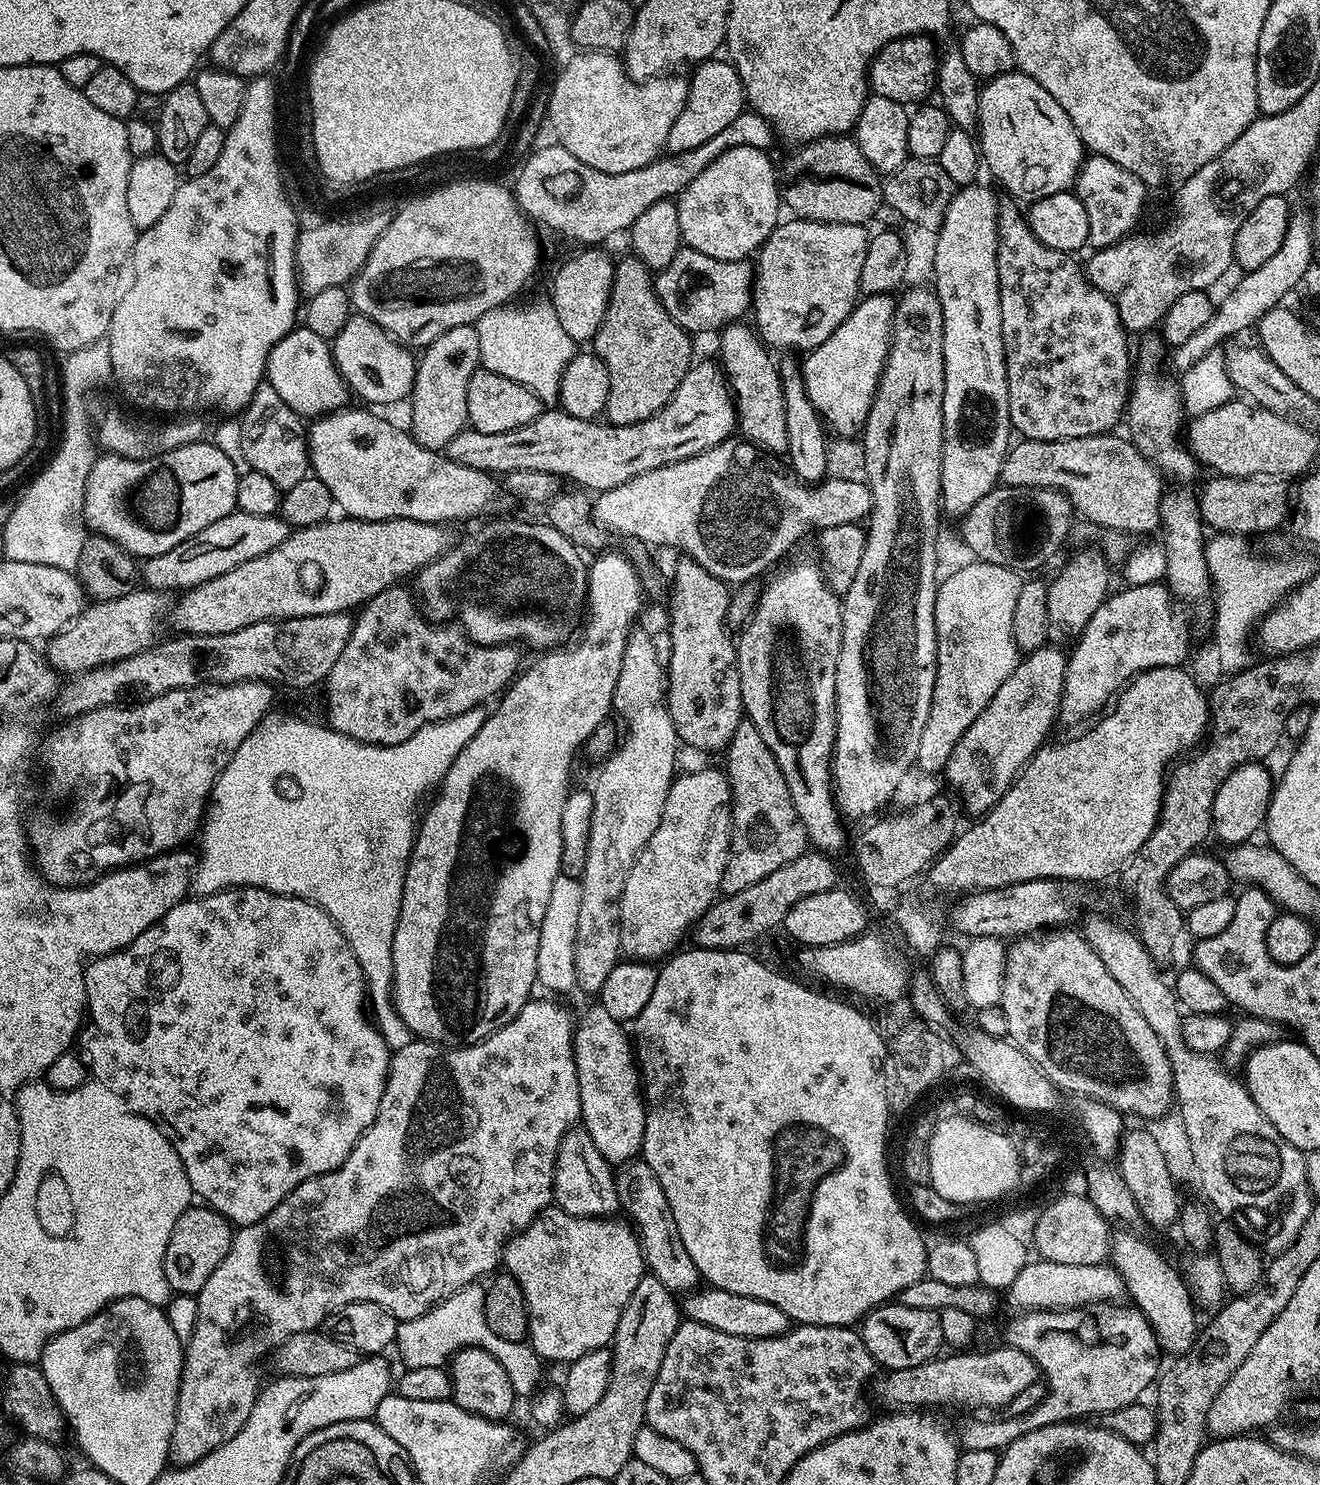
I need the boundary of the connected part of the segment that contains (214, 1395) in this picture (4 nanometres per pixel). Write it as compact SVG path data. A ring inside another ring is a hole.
M529 999L509 1024L502 1026L497 1032L492 1032L477 1044L441 1046L432 1043L431 1040L414 1038L406 1046L395 1049L388 1062L388 1081L382 1094L382 1102L378 1106L378 1114L372 1125L362 1133L354 1150L350 1150L346 1162L342 1162L342 1166L326 1174L299 1184L285 1200L274 1206L274 1210L262 1223L246 1224L233 1231L232 1245L230 1250L226 1250L226 1258L222 1258L222 1262L218 1262L218 1266L214 1269L214 1274L206 1278L206 1286L202 1286L202 1290L195 1293L198 1318L184 1347L184 1369L178 1390L176 1421L168 1451L168 1459L175 1467L189 1468L190 1465L197 1464L203 1456L230 1442L230 1438L234 1438L234 1434L242 1430L246 1418L250 1418L250 1410L254 1410L256 1397L262 1391L260 1372L256 1367L259 1366L263 1356L264 1359L271 1357L276 1347L286 1342L286 1338L290 1338L295 1332L317 1331L323 1325L320 1323L324 1319L327 1321L335 1317L354 1302L374 1302L390 1310L390 1314L395 1316L397 1321L413 1320L426 1314L435 1304L450 1298L450 1294L462 1290L467 1284L483 1281L489 1274L495 1273L504 1259L504 1245L515 1233L530 1226L532 1219L553 1203L552 1183L558 1146L565 1134L577 1127L580 1120L578 1070L572 1049L574 1019L572 1020L571 1014L562 1005L555 1004L552 1000L536 999ZM267 1231L270 1235L276 1236L277 1242L282 1247L292 1248L292 1269L284 1280L284 1288L276 1289L275 1282L268 1277L268 1272L264 1269L264 1243L268 1240Z

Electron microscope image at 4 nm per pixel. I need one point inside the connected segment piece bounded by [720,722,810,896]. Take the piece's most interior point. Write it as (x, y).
(767, 832)

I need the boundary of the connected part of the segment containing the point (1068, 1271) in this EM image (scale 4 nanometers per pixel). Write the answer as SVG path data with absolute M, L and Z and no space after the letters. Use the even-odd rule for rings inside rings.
M1039 1258L1028 1262L1006 1289L1006 1295L1016 1310L1059 1310L1096 1306L1101 1302L1116 1302L1125 1295L1124 1280L1107 1263L1090 1266L1066 1266Z

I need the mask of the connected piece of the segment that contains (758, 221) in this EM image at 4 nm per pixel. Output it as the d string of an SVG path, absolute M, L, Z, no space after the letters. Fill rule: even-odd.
M734 146L724 153L719 154L718 158L714 159L714 162L710 162L710 164L686 186L675 201L675 206L678 210L680 239L687 247L698 250L702 254L710 254L710 258L722 258L723 260L748 260L753 253L764 247L765 242L768 241L768 236L776 229L777 224L781 223L782 220L782 215L780 216L780 208L782 212L782 184L778 179L777 165L776 168L772 165L772 160L768 155L769 153L762 148L755 148L754 146Z

